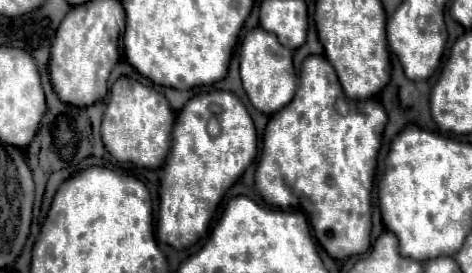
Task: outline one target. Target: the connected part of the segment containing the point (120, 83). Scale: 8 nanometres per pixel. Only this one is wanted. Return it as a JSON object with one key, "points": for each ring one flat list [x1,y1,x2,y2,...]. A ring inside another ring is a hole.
{"points":[[120,77,116,79,116,83,110,89,110,101,102,119,102,127,100,127,100,137,104,147,108,149,108,153,120,161,120,163,134,163,138,167,148,167,148,169,158,169,168,151,170,151,170,131,174,125,174,111,170,107,170,103,166,101,164,95,160,95,158,91,154,91,148,85,142,85,140,81,130,81,128,77]]}

